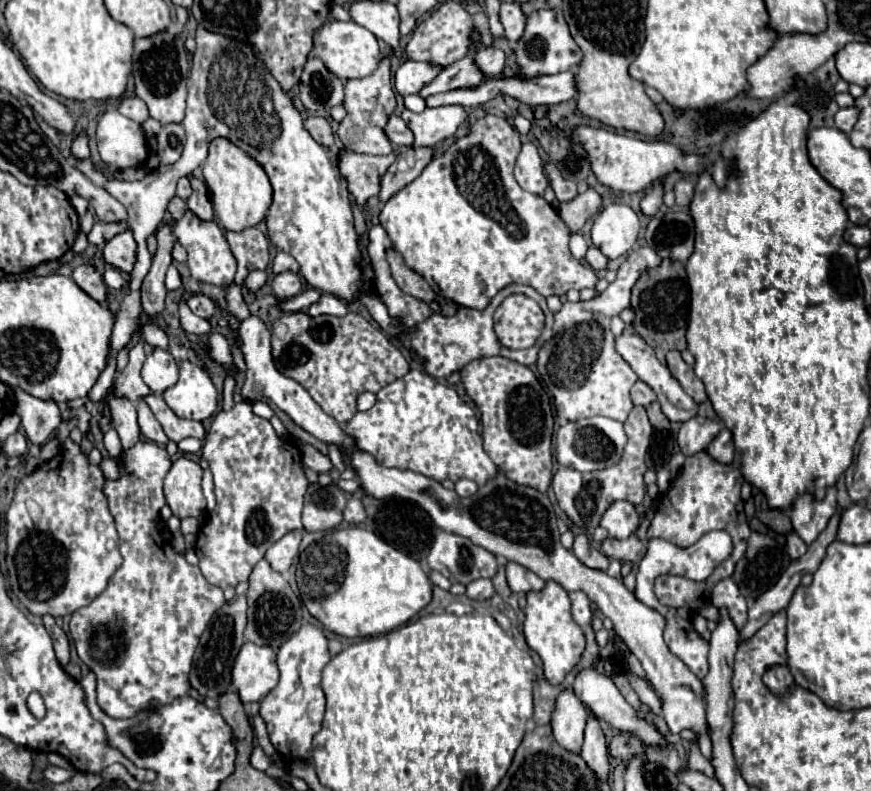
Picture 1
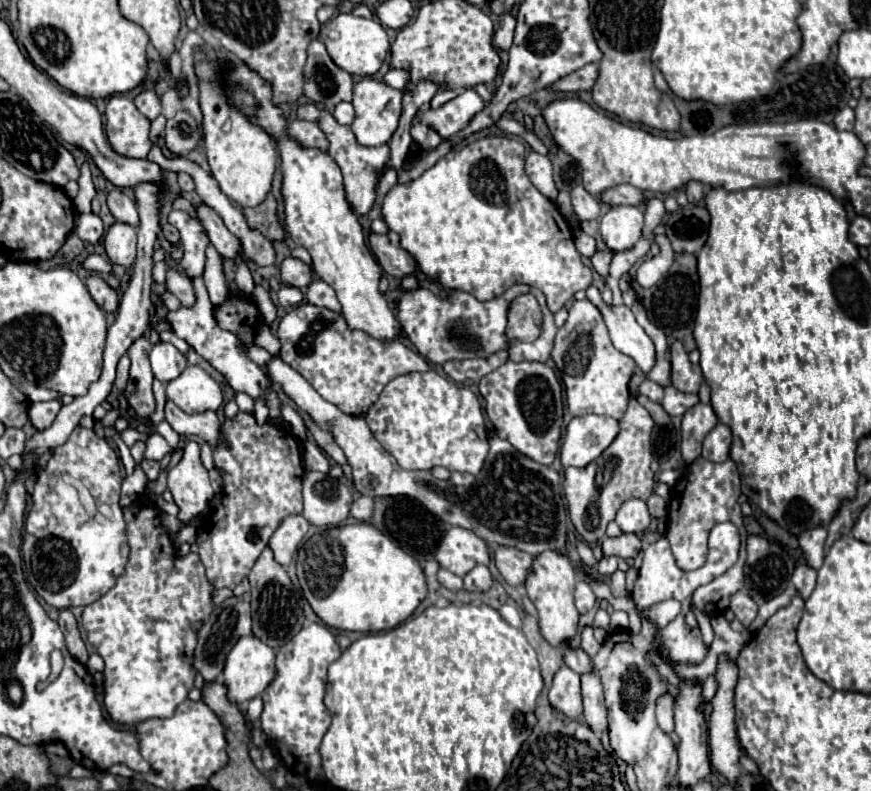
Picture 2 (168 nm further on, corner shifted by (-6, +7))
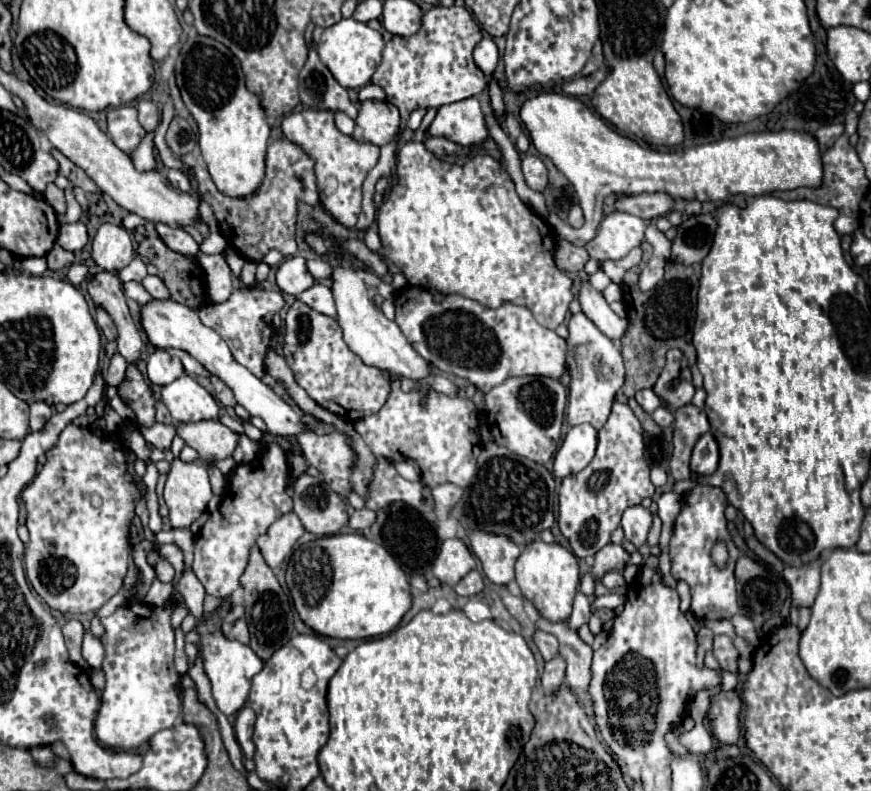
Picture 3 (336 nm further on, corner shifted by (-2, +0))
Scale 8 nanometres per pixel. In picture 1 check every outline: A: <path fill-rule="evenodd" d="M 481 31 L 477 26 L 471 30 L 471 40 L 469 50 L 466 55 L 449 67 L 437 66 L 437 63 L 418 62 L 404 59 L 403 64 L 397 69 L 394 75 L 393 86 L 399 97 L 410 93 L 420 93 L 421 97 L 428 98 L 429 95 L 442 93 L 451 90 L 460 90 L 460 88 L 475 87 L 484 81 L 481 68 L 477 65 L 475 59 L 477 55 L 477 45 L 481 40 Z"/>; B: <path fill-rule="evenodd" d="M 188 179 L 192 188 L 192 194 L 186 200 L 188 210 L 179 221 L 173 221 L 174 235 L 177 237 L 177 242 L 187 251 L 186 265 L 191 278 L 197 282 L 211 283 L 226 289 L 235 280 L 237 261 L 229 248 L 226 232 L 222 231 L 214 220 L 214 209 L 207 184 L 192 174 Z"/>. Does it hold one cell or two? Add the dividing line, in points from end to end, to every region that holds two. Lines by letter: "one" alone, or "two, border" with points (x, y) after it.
A: two, border (444, 68), (431, 81), (420, 92)
B: two, border (188, 210), (191, 210), (198, 217), (213, 220)

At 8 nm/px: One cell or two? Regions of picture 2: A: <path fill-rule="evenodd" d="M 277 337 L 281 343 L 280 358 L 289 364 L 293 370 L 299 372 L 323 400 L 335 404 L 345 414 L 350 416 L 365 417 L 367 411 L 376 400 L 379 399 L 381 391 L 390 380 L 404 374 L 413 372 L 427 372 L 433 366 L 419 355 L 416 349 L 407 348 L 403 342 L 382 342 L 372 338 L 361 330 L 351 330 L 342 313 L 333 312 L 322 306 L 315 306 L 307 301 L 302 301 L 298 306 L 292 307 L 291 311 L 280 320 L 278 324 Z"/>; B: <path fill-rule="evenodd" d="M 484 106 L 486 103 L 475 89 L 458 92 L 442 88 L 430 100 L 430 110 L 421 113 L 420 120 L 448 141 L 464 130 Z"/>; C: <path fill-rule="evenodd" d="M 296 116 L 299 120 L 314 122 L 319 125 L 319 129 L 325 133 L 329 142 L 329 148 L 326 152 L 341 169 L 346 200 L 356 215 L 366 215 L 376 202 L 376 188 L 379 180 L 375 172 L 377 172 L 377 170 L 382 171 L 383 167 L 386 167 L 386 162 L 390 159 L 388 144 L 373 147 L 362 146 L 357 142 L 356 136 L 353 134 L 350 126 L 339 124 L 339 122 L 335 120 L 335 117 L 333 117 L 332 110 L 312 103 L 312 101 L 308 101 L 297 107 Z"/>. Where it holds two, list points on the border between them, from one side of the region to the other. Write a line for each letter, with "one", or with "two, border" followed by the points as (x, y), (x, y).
A: one
B: two, border (459, 92), (456, 96), (438, 107), (430, 109)
C: one

